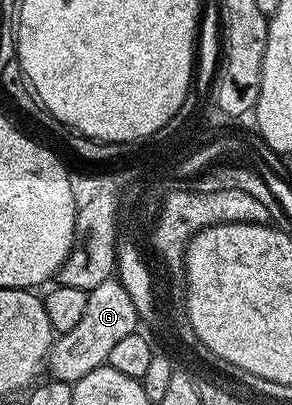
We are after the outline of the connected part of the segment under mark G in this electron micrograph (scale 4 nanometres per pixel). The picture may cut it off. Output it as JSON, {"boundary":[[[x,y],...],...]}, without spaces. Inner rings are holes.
{"boundary":[[[113,278],[96,284],[94,290],[88,293],[86,311],[82,313],[78,326],[63,333],[53,343],[46,361],[47,371],[57,380],[69,382],[80,380],[86,374],[90,374],[90,370],[101,367],[107,361],[112,347],[122,338],[126,338],[126,334],[137,331],[137,328],[138,317],[134,304],[120,281]]]}

